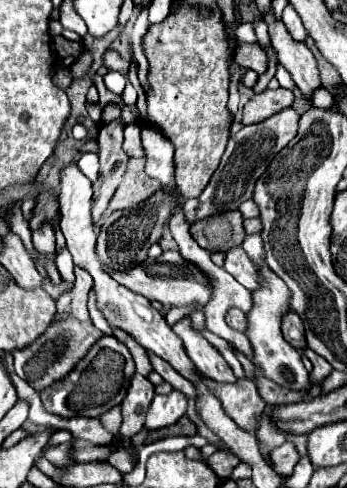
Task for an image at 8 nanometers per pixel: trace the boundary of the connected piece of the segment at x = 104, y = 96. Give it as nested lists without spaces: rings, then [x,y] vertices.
[[[96,72],[91,76],[93,84],[96,86],[99,94],[99,102],[102,111],[109,103],[116,103],[121,109],[124,106],[124,101],[121,95],[116,95],[108,91],[104,85],[103,77],[99,76]]]

